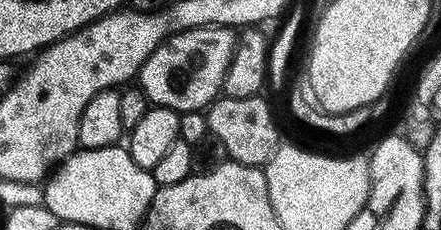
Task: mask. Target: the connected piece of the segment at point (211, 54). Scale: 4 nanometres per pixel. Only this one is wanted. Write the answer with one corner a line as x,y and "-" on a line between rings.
204,25
171,33
143,63
139,88
150,106
158,105
188,115
196,109
208,110
222,96
227,67
237,50
238,34
223,25

